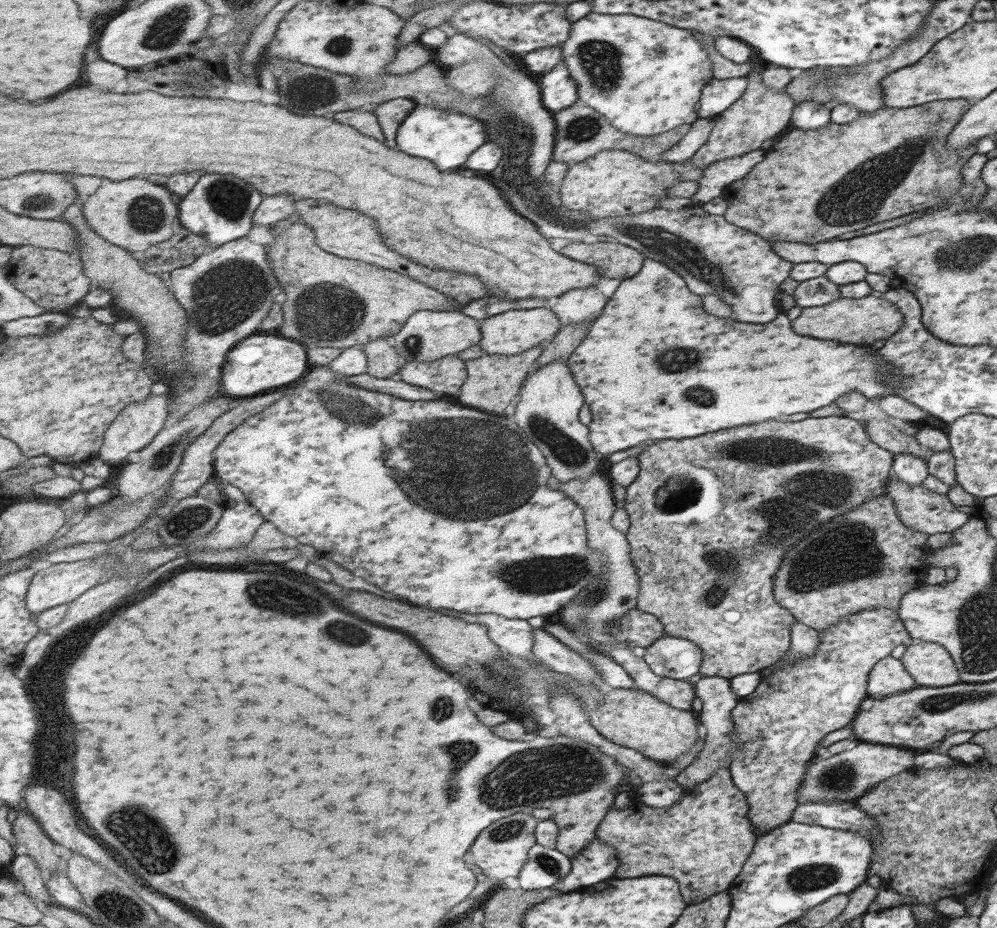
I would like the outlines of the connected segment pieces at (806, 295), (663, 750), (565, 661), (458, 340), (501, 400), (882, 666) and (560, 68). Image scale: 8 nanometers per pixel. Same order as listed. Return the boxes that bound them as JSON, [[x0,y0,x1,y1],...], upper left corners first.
[[792,275,840,308],[589,688,697,764],[532,628,598,684],[392,310,482,362],[459,346,539,414],[866,655,916,699],[539,62,578,114]]

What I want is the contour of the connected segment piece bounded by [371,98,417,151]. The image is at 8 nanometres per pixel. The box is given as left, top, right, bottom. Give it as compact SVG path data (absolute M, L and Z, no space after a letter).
M396 98L379 106L371 107L379 119L385 133L385 145L400 151L398 146L398 130L401 123L415 110L417 103L412 99Z

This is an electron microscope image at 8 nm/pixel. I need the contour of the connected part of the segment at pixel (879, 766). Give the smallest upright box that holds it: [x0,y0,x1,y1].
[797,742,919,803]

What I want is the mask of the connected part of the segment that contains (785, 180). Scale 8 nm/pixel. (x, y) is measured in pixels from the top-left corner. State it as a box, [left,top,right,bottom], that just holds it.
[721,100,976,244]

